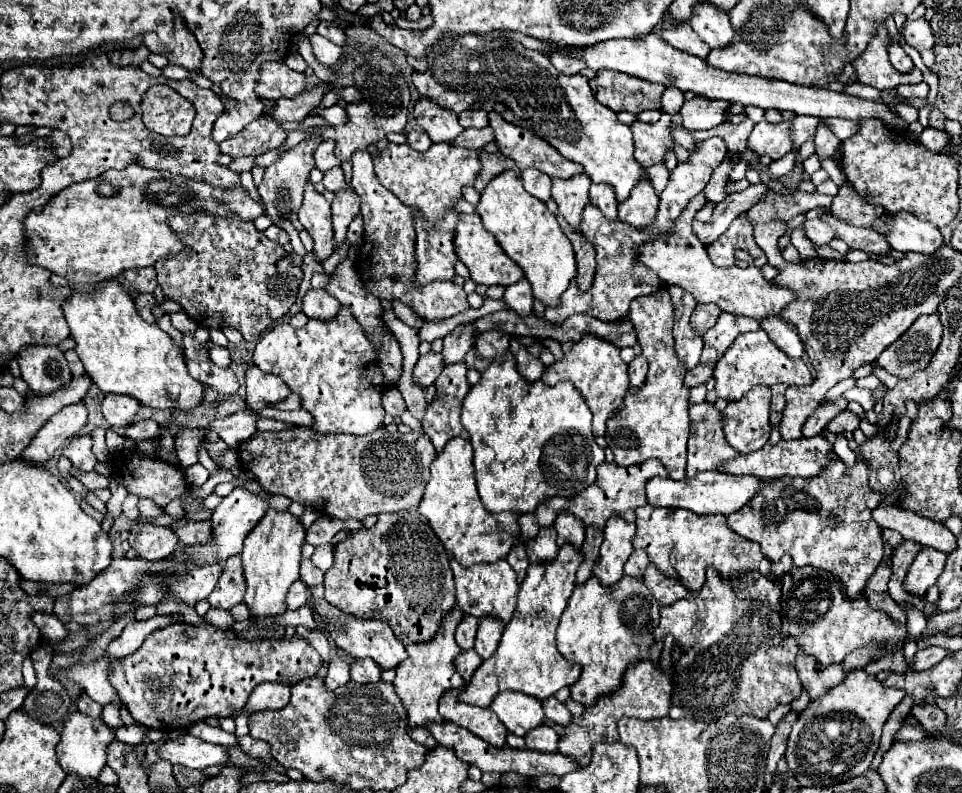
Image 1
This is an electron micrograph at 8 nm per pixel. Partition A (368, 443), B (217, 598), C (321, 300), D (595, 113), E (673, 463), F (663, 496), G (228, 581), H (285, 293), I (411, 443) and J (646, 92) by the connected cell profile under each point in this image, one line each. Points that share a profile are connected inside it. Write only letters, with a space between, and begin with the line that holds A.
A I
B G
C
D
E
F
H
J

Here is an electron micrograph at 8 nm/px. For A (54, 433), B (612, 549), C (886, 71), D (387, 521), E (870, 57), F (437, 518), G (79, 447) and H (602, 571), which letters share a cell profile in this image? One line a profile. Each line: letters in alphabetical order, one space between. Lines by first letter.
A
B H
C E
D
F
G

